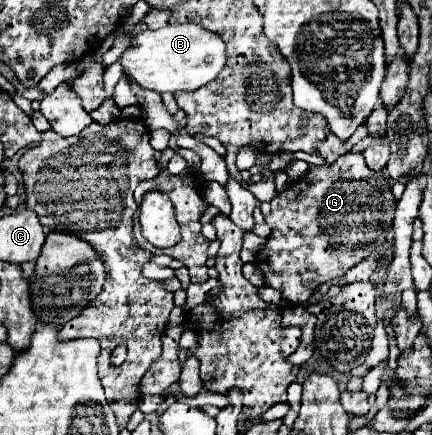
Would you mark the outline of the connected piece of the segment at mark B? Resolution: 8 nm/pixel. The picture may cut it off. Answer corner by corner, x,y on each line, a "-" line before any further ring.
167,24
159,30
145,30
145,32
135,34
131,38
129,48
119,56
119,62
123,66
123,74
129,80
137,82
145,90
153,90
157,94
165,94
165,92
175,94
179,90
193,92
193,90
205,86
207,82
211,82
223,70
223,66
225,66
225,42
217,34
211,34
195,24

